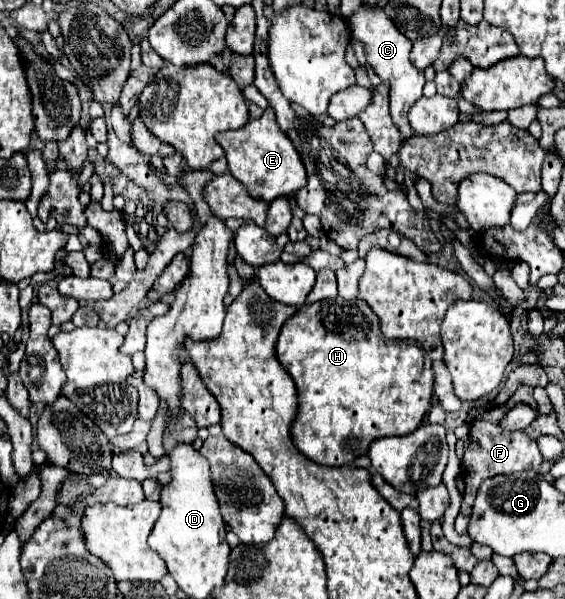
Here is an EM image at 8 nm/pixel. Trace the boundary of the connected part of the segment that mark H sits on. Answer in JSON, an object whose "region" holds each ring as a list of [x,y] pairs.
{"region":[[[339,296],[333,300],[321,300],[315,304],[305,304],[301,306],[281,328],[279,340],[277,340],[277,358],[281,362],[281,366],[289,372],[289,376],[295,382],[297,388],[297,398],[299,398],[299,408],[297,408],[297,416],[291,424],[291,440],[295,444],[295,448],[305,454],[309,460],[323,464],[323,466],[347,466],[353,464],[359,456],[365,456],[369,452],[371,442],[385,438],[385,436],[407,436],[413,430],[417,430],[425,418],[425,414],[431,408],[431,390],[433,390],[433,372],[429,368],[429,376],[425,374],[425,352],[421,348],[417,348],[415,342],[409,340],[385,340],[385,336],[379,330],[379,318],[373,314],[373,310],[367,306],[367,302],[355,298],[355,300],[341,300]]]}

